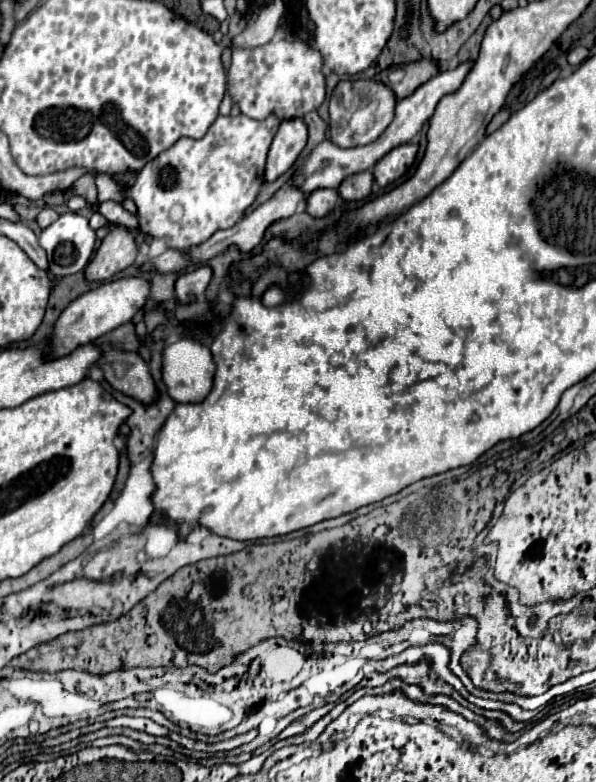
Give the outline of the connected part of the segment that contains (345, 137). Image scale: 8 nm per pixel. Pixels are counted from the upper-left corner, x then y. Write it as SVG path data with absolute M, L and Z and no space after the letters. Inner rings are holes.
M372 79L340 81L330 95L330 133L338 147L356 147L376 141L394 119L396 95L388 85Z

